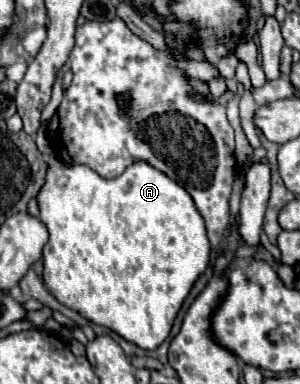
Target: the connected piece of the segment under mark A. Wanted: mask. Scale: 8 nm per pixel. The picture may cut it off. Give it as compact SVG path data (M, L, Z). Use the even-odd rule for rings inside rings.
M50 155L48 157L48 171L46 171L46 181L42 185L42 189L38 191L36 195L38 199L38 209L40 209L40 215L38 219L46 225L48 229L48 243L44 245L44 251L42 251L42 259L44 259L44 273L42 273L42 281L46 285L46 289L62 303L66 305L68 309L80 313L84 319L96 323L96 325L102 325L102 327L108 327L110 331L118 333L122 339L138 345L140 349L156 349L168 335L170 335L170 329L172 329L172 323L186 299L186 295L190 293L194 281L206 271L208 263L210 263L210 241L208 241L208 235L206 235L206 227L204 227L204 219L202 215L198 213L192 197L176 183L172 181L170 177L166 177L164 173L160 173L158 169L150 167L148 163L144 161L136 161L132 165L126 167L126 171L116 177L116 179L104 179L100 177L98 173L94 173L92 169L88 169L86 165L66 165L62 163L58 157Z

